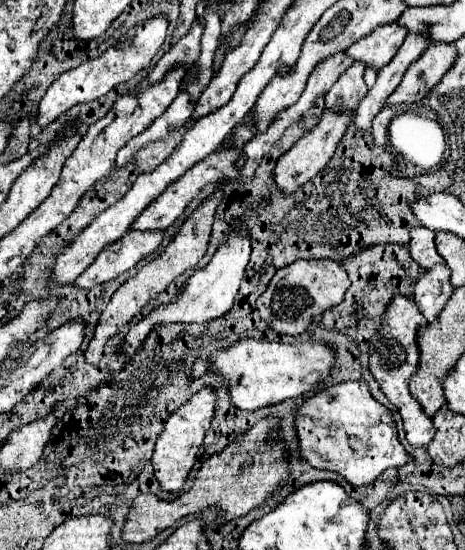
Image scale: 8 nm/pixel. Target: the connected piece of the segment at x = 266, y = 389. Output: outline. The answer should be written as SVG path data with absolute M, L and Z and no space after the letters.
M244 338L226 350L216 350L210 356L196 358L188 380L194 382L208 372L220 374L226 380L232 406L236 406L238 410L258 410L288 398L300 398L306 392L316 390L322 380L328 378L334 360L334 350L324 342L310 340L296 344L280 344Z

